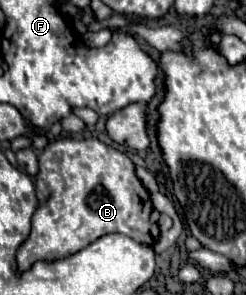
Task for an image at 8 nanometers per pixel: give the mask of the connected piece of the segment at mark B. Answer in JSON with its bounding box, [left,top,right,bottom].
[16,137,160,271]

